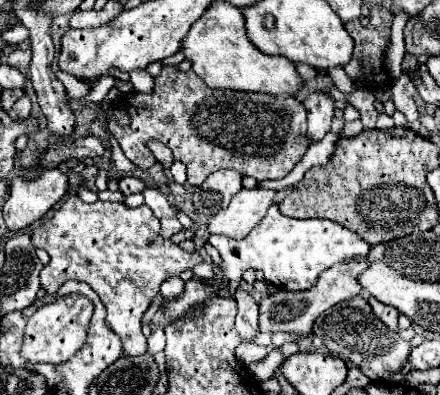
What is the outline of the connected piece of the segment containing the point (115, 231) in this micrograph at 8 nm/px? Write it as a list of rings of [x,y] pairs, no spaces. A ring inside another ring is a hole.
[[[70,196],[48,222],[32,232],[32,244],[50,254],[50,262],[40,272],[46,292],[52,292],[54,280],[70,278],[82,280],[98,292],[106,306],[106,326],[122,340],[124,356],[146,352],[140,320],[152,298],[160,292],[160,284],[202,262],[202,256],[184,252],[172,240],[160,236],[160,220],[148,206],[130,208],[124,202],[86,204],[78,196]]]

